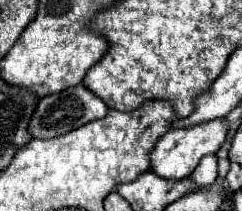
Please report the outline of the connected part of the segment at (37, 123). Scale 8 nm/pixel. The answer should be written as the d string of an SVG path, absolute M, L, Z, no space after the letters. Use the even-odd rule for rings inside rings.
M78 84L78 86L66 88L58 94L50 94L46 98L42 98L34 116L32 116L32 122L30 122L28 130L34 138L54 138L54 136L62 136L62 134L66 134L74 128L80 128L80 126L84 126L92 120L104 118L106 112L108 112L106 104L94 92L90 92L88 88Z

